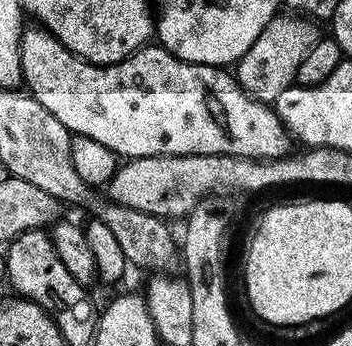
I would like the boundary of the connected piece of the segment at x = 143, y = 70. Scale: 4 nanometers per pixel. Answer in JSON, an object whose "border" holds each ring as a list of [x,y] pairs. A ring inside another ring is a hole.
{"border":[[[40,27],[26,28],[21,34],[21,50],[19,59],[21,60],[21,80],[24,88],[30,97],[36,99],[57,119],[63,126],[69,129],[71,134],[87,139],[95,139],[95,143],[103,143],[112,153],[116,153],[118,158],[132,159],[134,157],[146,157],[147,155],[231,155],[232,157],[250,157],[252,161],[274,161],[280,157],[290,156],[289,141],[291,134],[281,121],[281,116],[277,113],[272,104],[257,100],[246,91],[236,76],[228,68],[219,65],[200,65],[190,61],[180,61],[174,53],[168,53],[160,43],[150,43],[135,51],[127,59],[123,59],[114,65],[96,65],[90,61],[84,61],[79,55],[67,51],[55,35]]]}

